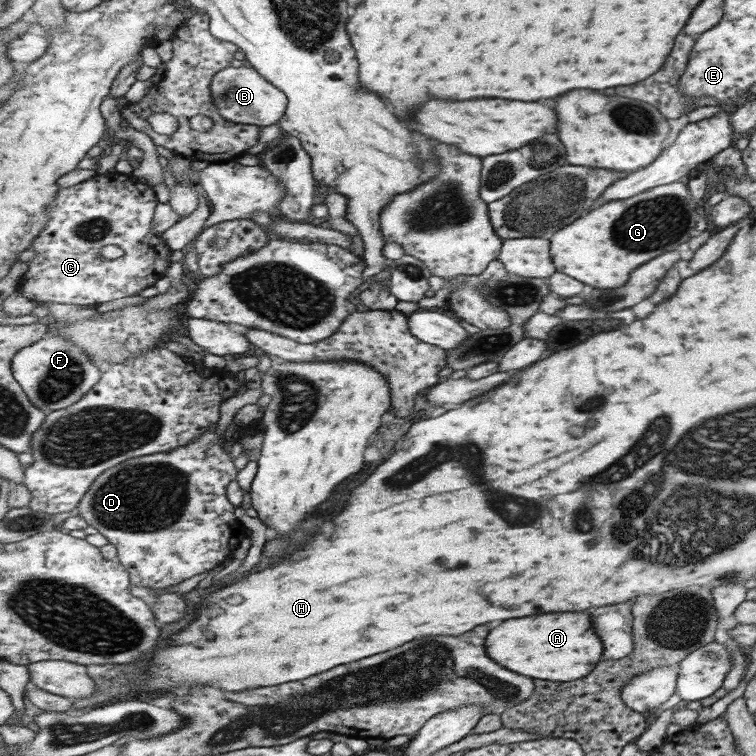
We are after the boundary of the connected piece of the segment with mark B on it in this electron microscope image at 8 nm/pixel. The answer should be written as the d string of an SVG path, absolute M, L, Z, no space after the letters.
M229 67L215 74L211 82L211 94L221 115L229 121L260 127L279 125L286 116L288 96L278 86L269 82L255 67Z

